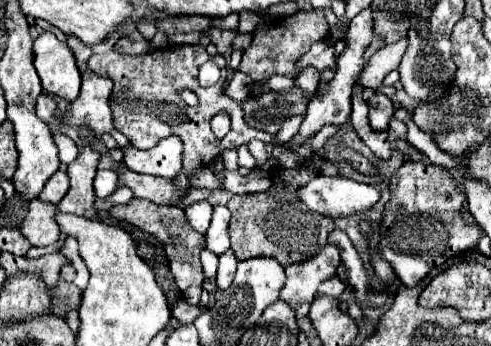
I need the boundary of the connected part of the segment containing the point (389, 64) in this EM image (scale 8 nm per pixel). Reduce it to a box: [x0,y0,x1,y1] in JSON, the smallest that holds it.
[358,36,408,90]

